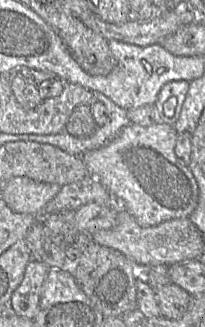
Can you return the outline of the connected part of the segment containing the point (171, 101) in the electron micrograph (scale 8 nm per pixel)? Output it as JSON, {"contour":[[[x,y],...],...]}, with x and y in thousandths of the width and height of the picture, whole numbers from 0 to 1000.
{"contour":[[[907,245],[829,248],[785,269],[751,321],[790,373],[854,382],[922,269]]]}

